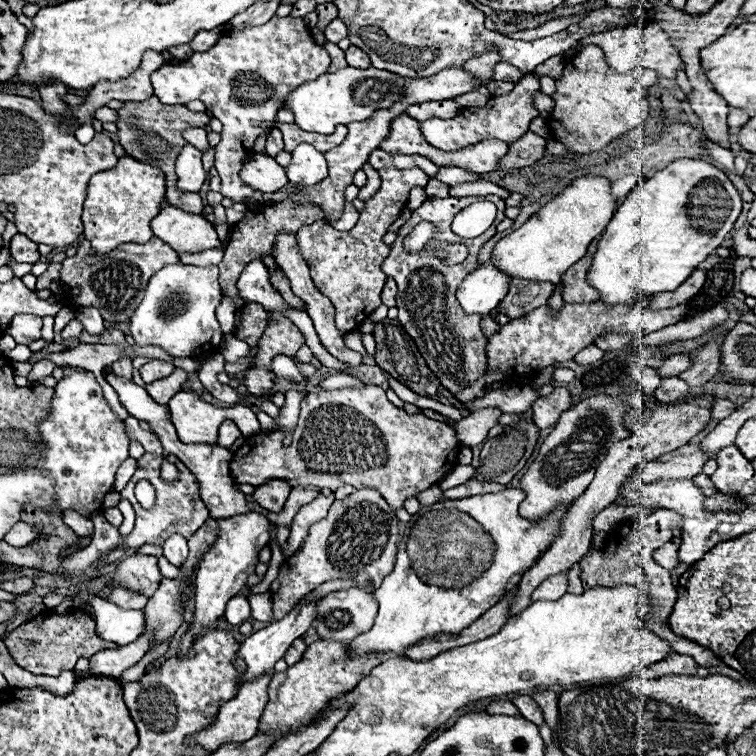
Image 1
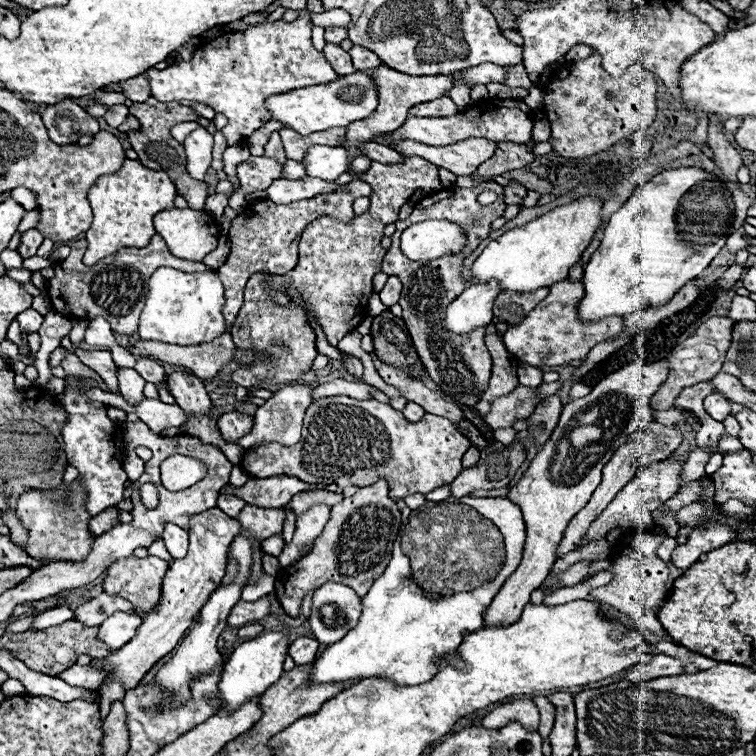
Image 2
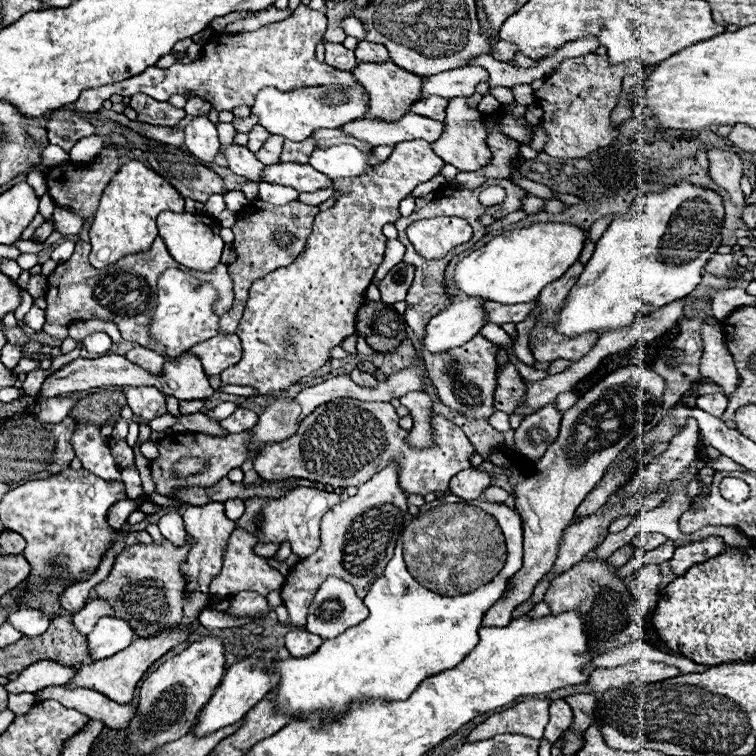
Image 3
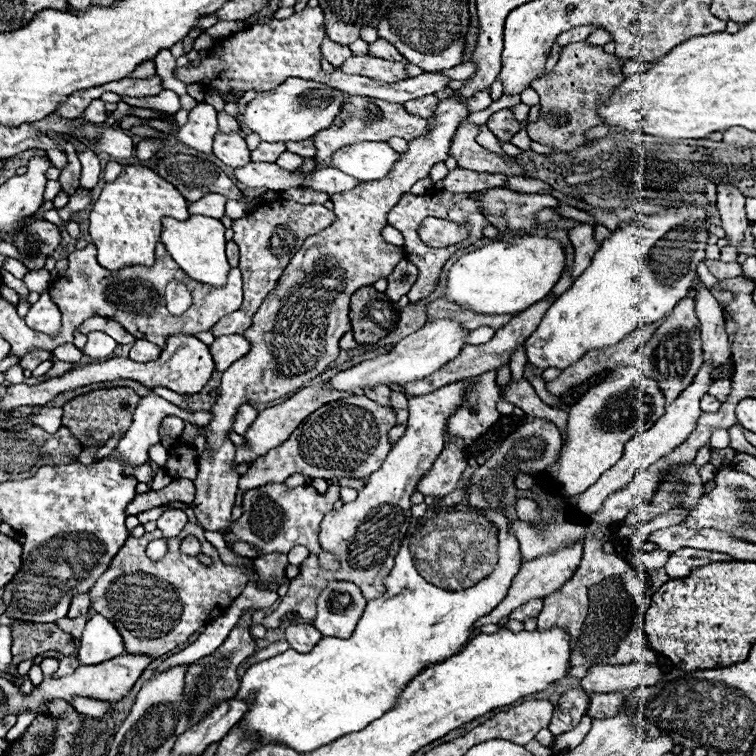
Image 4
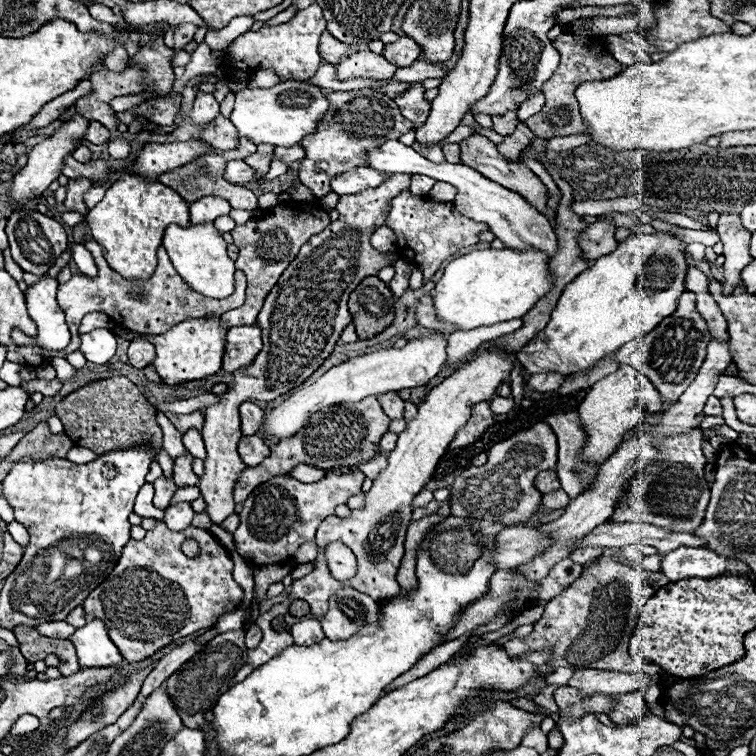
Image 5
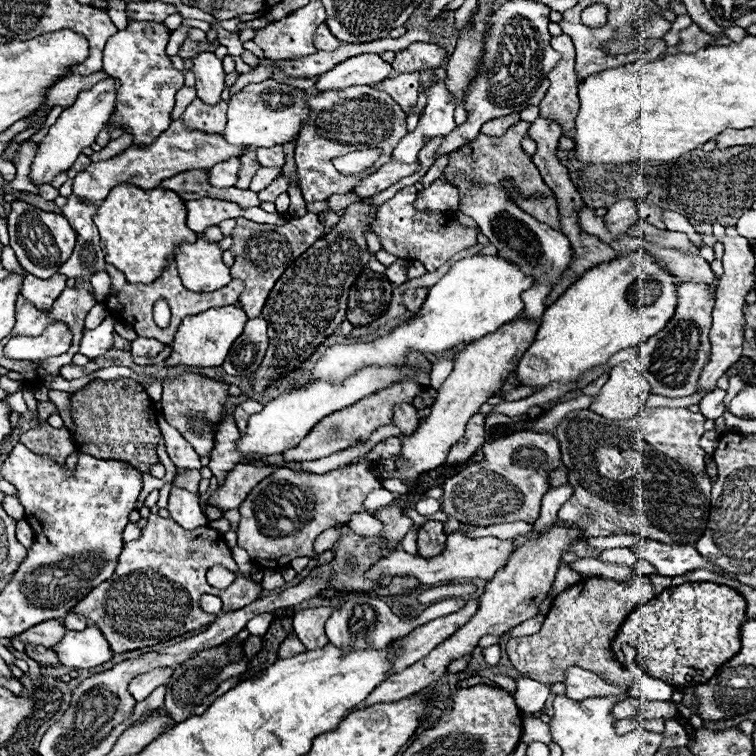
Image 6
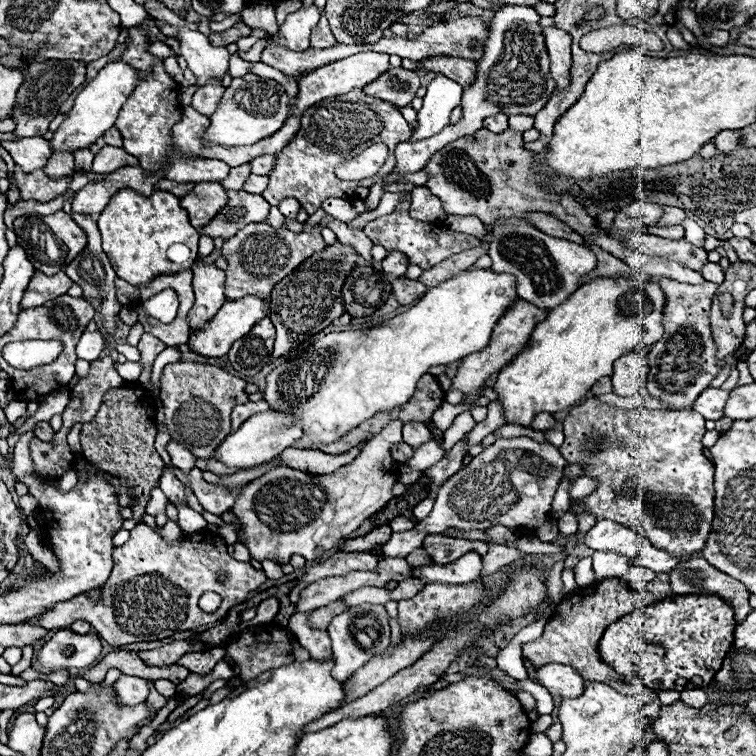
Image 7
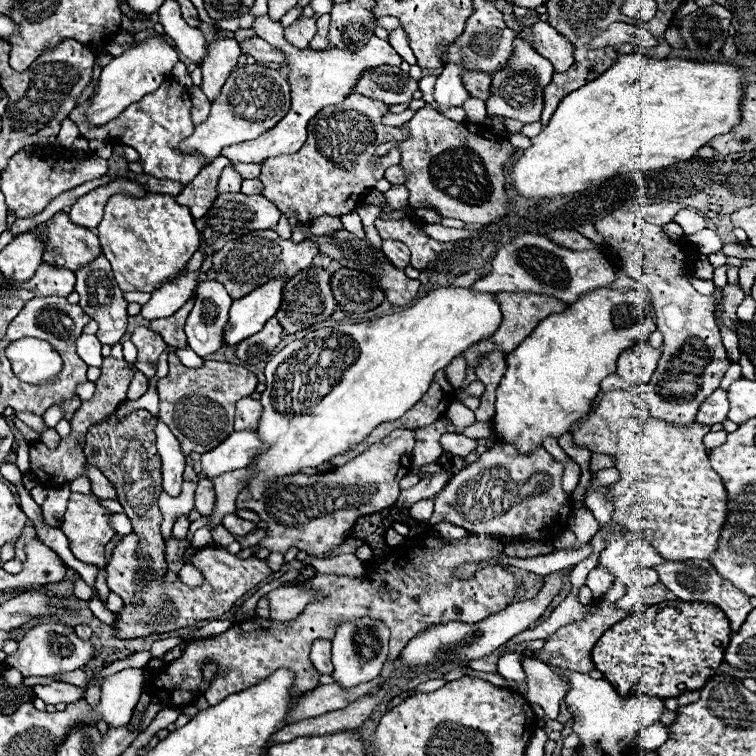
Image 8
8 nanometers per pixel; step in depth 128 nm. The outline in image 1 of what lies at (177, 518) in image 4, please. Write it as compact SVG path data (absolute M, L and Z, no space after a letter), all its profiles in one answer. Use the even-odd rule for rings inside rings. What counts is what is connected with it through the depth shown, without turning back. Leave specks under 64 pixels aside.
M172 534L166 542L164 542L164 556L174 564L174 566L180 566L186 556L188 556L188 540L180 534Z

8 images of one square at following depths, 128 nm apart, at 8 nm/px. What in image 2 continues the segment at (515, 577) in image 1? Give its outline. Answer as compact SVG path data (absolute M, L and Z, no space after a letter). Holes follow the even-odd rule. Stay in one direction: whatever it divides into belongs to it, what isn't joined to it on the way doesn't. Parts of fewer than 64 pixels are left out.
M446 498L442 502L448 504L466 504L474 510L478 510L484 518L492 520L492 524L502 532L504 542L506 542L506 562L504 568L498 572L498 576L472 590L472 592L458 592L454 596L438 596L438 594L428 594L424 592L418 584L414 584L412 580L412 568L410 568L410 558L406 556L394 556L392 552L392 560L386 568L386 572L370 586L368 594L362 598L362 618L358 622L358 626L354 626L342 640L330 644L314 662L312 674L310 674L310 684L332 684L332 682L360 682L366 678L386 678L390 682L394 682L396 686L418 686L424 684L426 680L430 680L438 670L438 660L446 660L452 668L464 668L464 660L458 656L458 648L464 642L466 634L470 634L472 630L478 630L484 624L484 612L490 604L490 600L498 594L500 586L506 582L506 578L518 568L520 558L522 558L522 546L526 540L526 528L524 528L524 520L522 520L522 512L516 504L512 504L508 498Z

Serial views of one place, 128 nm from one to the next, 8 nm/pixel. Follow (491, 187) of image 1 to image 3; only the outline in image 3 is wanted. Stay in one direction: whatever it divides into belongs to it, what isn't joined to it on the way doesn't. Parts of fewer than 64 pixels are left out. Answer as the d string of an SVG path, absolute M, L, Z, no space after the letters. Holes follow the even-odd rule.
M528 194L528 196L524 198L522 210L524 210L526 214L538 214L538 212L544 212L544 198L536 198L536 196Z

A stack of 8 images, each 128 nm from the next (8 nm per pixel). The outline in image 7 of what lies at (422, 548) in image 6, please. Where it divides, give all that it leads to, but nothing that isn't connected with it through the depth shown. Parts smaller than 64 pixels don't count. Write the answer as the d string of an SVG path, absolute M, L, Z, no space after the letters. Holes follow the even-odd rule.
M428 534L424 538L424 546L422 546L430 558L438 564L450 564L454 560L458 560L460 556L464 556L466 552L471 550L478 552L484 556L489 550L489 544L480 541L469 541L465 539L452 538L444 536L444 534Z

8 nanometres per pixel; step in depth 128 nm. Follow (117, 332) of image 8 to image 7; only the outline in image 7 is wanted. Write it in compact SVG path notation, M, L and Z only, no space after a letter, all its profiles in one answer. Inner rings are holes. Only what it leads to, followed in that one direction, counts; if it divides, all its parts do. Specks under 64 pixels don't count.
M72 214L72 218L76 220L76 224L80 224L88 236L88 244L84 248L84 252L80 252L80 256L76 260L72 260L72 264L68 264L68 268L64 270L76 284L82 286L84 290L84 298L88 302L94 302L98 300L100 304L100 320L102 320L102 328L100 332L102 334L114 334L116 332L116 318L118 318L118 312L122 308L122 304L118 302L116 298L116 274L108 262L108 256L102 252L100 248L100 232L96 228L96 222L90 218L90 216L84 216L84 214Z

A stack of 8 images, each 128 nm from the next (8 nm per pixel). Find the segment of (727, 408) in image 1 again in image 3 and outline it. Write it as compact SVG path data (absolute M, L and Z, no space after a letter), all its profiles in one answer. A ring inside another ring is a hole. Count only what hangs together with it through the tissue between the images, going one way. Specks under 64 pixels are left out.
M704 394L704 396L698 396L696 400L696 406L716 418L720 418L726 410L726 404L728 404L728 398L724 394Z

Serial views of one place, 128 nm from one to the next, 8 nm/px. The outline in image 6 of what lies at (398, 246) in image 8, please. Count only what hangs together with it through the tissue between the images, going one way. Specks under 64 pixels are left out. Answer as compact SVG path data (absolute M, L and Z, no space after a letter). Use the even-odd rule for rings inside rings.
M398 258L394 264L390 264L388 268L386 268L386 278L390 280L390 282L394 282L394 284L402 284L402 282L406 282L408 278L406 278L406 270L408 270L408 260L402 260L402 258Z

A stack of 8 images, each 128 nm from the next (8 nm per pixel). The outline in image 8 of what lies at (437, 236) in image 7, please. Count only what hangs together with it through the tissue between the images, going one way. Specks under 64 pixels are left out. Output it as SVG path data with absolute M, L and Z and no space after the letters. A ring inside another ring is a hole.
M404 218L404 220L376 220L376 228L378 234L384 240L400 240L404 242L410 252L412 252L412 260L410 264L418 270L424 270L430 262L438 260L438 254L442 250L454 248L454 242L436 242L432 238L428 238L414 220Z

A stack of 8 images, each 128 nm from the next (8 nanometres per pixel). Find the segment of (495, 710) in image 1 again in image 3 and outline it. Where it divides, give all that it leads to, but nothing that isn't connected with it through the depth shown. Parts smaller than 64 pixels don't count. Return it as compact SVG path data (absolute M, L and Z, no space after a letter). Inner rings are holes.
M526 700L520 702L500 714L490 716L486 722L478 724L466 742L478 742L478 740L488 740L496 734L520 734L528 738L540 740L544 734L544 728L550 720L550 708L548 700Z

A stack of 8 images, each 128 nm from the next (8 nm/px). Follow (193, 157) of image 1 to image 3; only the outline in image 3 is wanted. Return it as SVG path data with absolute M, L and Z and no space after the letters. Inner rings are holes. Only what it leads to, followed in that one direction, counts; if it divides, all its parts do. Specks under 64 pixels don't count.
M194 116L194 120L184 128L184 150L194 154L202 162L212 162L220 150L216 126L208 116Z

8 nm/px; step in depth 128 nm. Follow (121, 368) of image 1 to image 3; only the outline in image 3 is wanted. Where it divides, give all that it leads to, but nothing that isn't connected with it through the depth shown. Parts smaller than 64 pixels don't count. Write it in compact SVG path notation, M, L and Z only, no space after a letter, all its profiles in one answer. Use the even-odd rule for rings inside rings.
M126 386L124 394L128 398L128 406L144 424L166 414L166 396L152 386Z

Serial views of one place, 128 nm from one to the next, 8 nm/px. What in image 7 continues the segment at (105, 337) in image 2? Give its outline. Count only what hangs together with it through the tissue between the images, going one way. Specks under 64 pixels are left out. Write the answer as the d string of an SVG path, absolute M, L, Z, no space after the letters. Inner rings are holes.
M96 330L96 332L84 332L80 336L80 342L76 346L76 354L78 358L86 360L86 362L94 362L100 358L100 352L104 350L104 336Z

